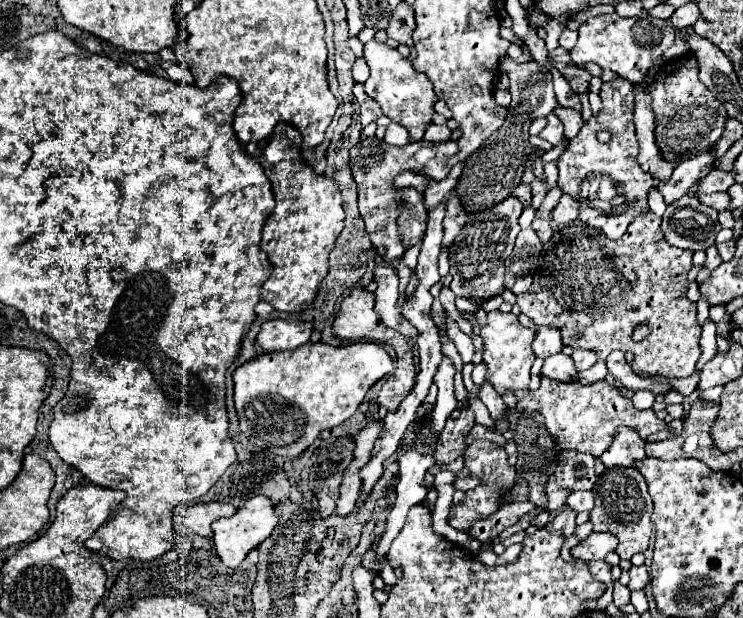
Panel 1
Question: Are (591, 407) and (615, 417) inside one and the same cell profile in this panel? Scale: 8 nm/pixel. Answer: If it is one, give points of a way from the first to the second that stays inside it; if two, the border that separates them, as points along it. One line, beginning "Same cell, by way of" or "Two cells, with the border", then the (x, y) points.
Same cell, by way of (602, 414)

